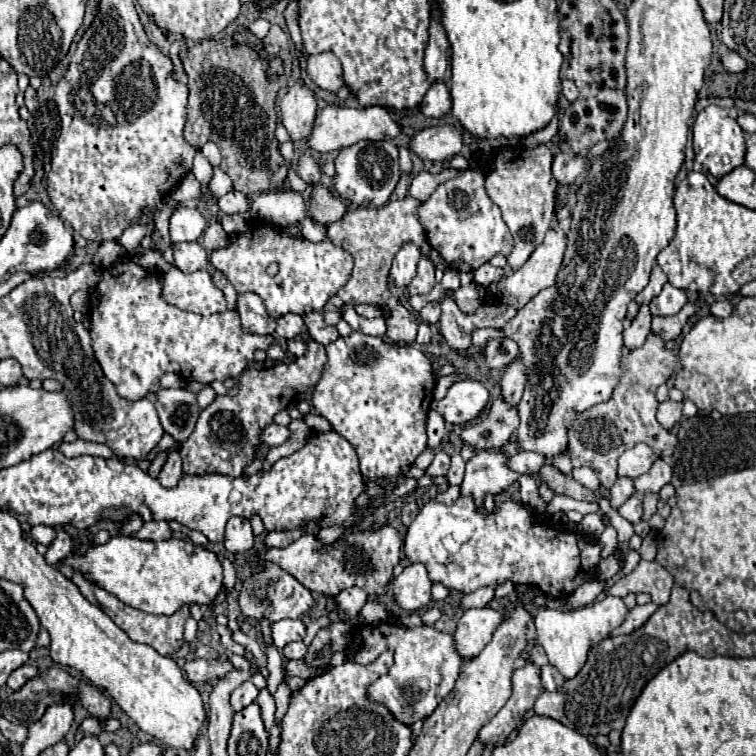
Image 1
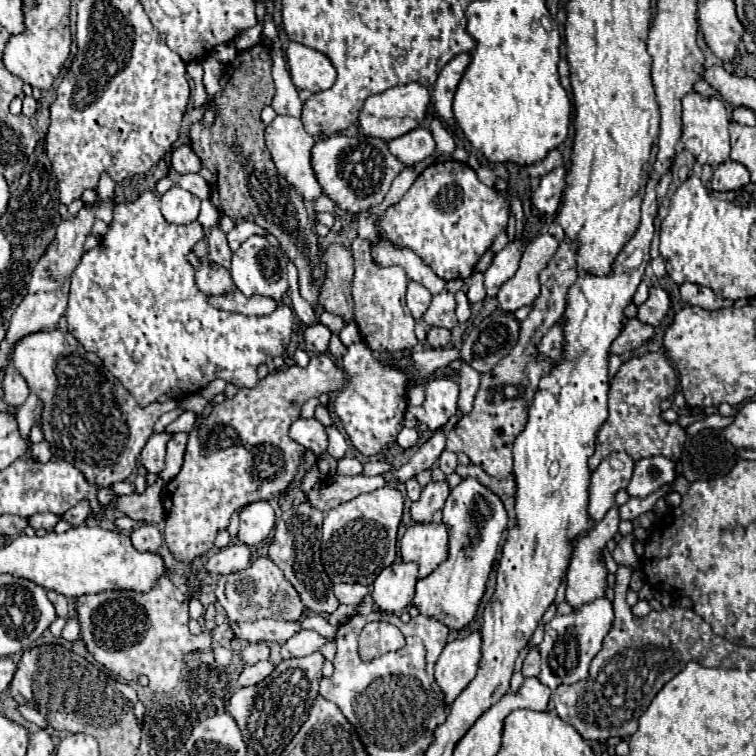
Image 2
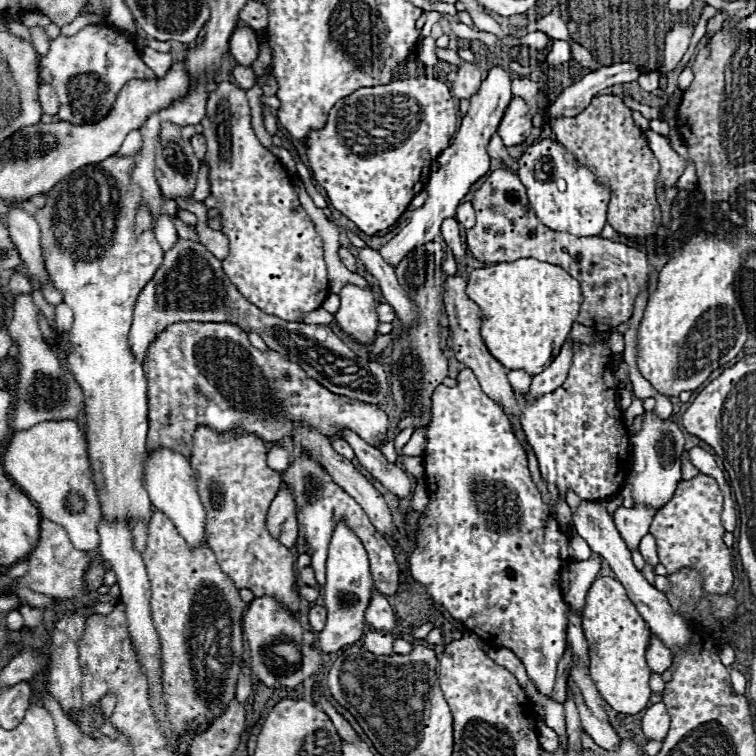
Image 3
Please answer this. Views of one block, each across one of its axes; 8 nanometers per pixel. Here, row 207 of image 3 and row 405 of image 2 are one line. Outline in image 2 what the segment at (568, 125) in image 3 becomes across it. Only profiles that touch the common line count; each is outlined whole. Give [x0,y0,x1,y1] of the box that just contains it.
[588,352,686,472]

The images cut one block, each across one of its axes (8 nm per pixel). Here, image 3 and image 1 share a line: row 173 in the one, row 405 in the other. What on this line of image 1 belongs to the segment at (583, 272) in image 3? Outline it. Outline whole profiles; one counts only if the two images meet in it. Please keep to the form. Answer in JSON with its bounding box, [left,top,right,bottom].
[460,400,518,450]

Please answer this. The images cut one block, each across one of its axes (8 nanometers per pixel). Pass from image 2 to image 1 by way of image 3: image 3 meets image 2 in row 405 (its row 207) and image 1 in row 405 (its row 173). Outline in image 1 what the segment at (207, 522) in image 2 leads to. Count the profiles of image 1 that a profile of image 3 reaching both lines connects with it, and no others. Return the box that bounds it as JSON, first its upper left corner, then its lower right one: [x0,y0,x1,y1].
[182,340,326,476]

